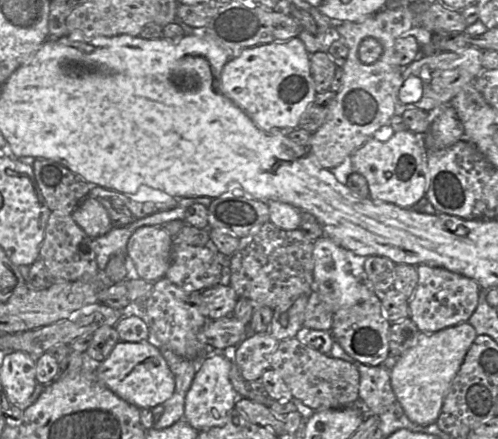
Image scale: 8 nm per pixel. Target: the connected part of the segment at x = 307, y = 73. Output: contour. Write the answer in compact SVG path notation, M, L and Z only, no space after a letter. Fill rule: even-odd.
M298 37L243 49L237 57L230 58L224 65L220 76L219 90L240 108L258 128L264 131L298 128L301 118L317 93L311 76L310 54Z

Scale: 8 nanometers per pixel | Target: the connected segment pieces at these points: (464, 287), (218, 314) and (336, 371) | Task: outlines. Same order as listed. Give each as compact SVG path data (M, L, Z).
M424 264L416 266L418 283L409 300L409 317L421 333L434 333L447 327L468 322L475 311L480 286L472 279L443 268Z
M218 284L201 292L201 313L208 321L232 317L239 297L229 285Z
M301 337L280 342L272 355L271 368L286 383L293 398L315 411L340 409L360 403L358 369L349 362L322 354L307 346L302 342Z

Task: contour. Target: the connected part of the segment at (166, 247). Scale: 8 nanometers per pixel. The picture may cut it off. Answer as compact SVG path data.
M143 226L129 238L126 255L132 261L138 277L155 283L163 278L171 263L173 237L156 226Z

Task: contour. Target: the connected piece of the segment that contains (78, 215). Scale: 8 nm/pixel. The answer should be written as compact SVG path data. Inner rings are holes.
M85 198L71 215L91 239L103 236L113 228L108 212L96 198Z

